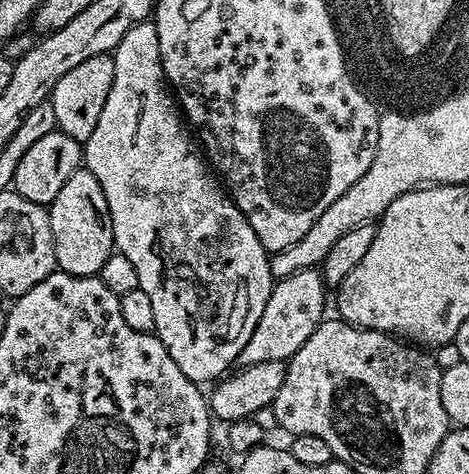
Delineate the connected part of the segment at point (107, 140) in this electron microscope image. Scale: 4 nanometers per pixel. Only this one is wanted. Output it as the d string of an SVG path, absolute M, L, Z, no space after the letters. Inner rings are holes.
M152 19L139 22L123 34L123 42L113 49L111 53L115 62L115 78L111 82L111 94L107 94L107 102L103 105L103 114L99 114L99 122L91 134L83 142L83 164L89 169L91 174L103 186L103 194L107 198L107 206L111 210L111 226L113 227L113 242L116 251L122 252L133 265L135 274L139 274L137 287L147 294L148 300L155 313L155 326L153 332L167 346L167 354L175 358L175 366L186 378L192 380L198 386L205 386L208 380L213 380L216 376L224 377L225 371L236 361L237 355L247 346L247 338L251 338L251 330L255 330L255 322L263 318L263 306L267 306L267 298L271 294L274 286L273 275L269 269L270 253L255 238L255 230L251 230L251 222L243 218L243 214L233 205L229 199L229 193L219 183L218 177L211 171L206 157L199 151L187 121L174 97L165 78L165 71L161 65L161 55L159 54L159 30Z

